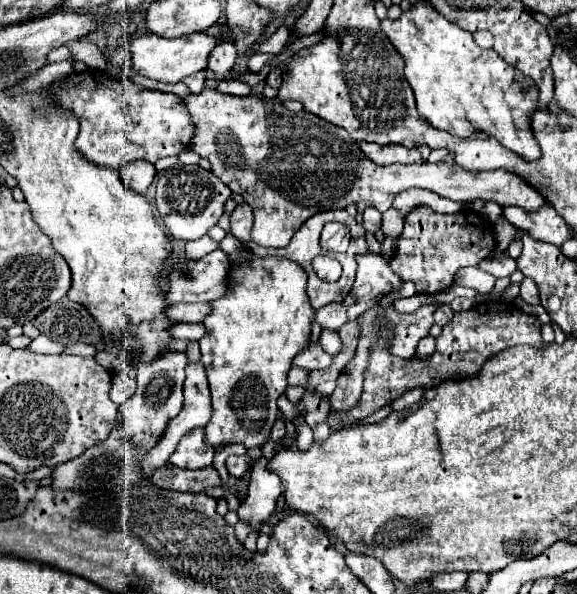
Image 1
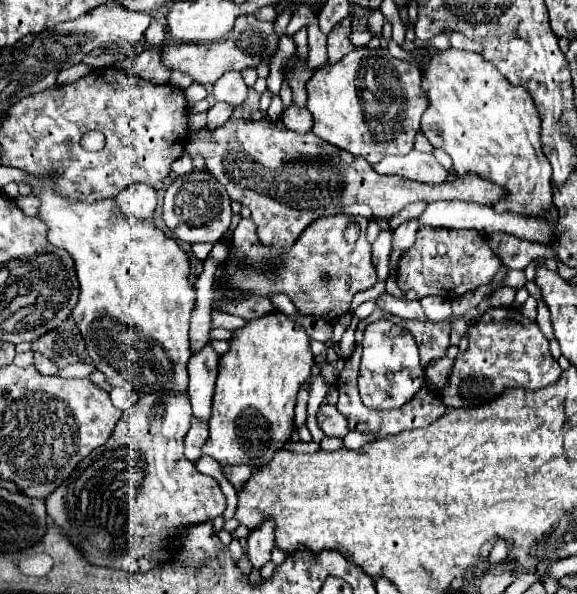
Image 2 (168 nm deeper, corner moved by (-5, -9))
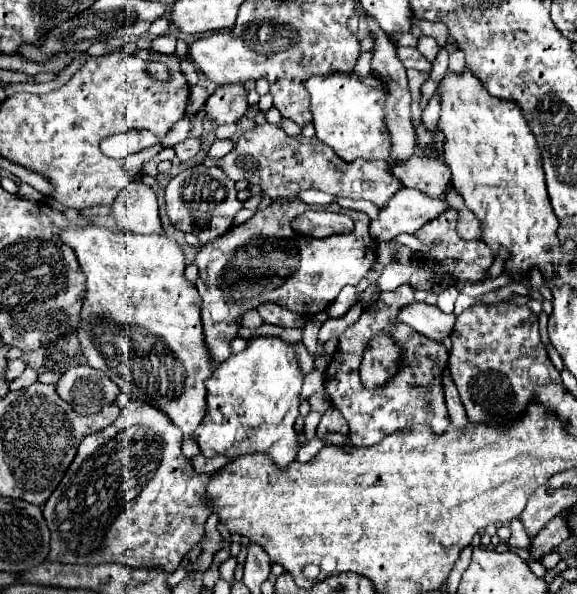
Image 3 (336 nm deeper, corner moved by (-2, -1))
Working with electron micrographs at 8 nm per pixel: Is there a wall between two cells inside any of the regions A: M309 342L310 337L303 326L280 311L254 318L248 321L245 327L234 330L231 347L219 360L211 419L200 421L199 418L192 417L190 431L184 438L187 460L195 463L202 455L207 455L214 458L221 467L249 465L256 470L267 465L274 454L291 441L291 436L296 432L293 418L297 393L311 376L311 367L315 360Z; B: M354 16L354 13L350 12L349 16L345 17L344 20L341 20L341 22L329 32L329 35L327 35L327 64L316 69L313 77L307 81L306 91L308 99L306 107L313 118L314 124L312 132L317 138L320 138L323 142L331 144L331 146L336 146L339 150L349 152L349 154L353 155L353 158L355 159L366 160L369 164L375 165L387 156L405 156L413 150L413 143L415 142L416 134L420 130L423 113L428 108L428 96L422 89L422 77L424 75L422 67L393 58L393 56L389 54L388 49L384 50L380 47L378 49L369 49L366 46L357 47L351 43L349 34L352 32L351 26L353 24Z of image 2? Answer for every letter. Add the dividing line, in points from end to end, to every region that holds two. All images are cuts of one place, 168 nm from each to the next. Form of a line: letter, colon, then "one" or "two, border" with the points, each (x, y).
A: two, border (208, 421), (208, 437), (201, 447), (202, 454)
B: two, border (358, 48), (349, 51), (334, 63), (326, 65)

